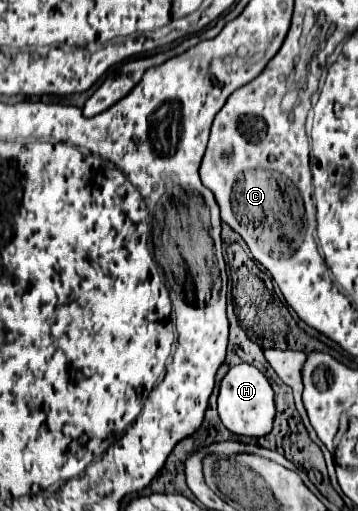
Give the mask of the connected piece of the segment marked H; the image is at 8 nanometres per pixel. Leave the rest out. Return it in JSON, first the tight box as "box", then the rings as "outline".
{"box":[218,363,276,437],"outline":[[[240,363],[228,371],[228,375],[222,379],[220,395],[218,395],[218,413],[228,431],[234,435],[244,437],[264,437],[272,431],[276,405],[274,405],[274,391],[270,381],[264,377],[264,373],[248,363]]]}

